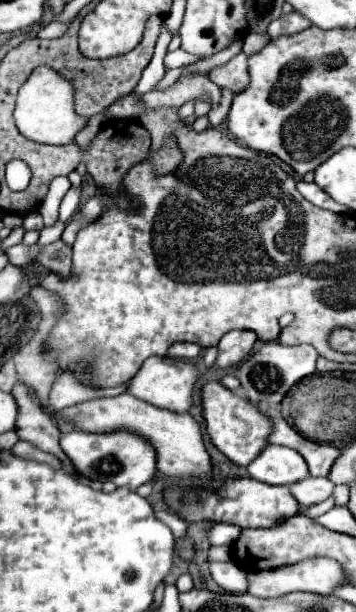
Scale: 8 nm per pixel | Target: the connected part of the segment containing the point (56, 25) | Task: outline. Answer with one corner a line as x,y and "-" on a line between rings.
70,20
68,22
50,22
48,26
44,26
40,32
38,32
37,37
39,39
56,39
60,38
64,34
64,30
68,30
68,24
72,24

